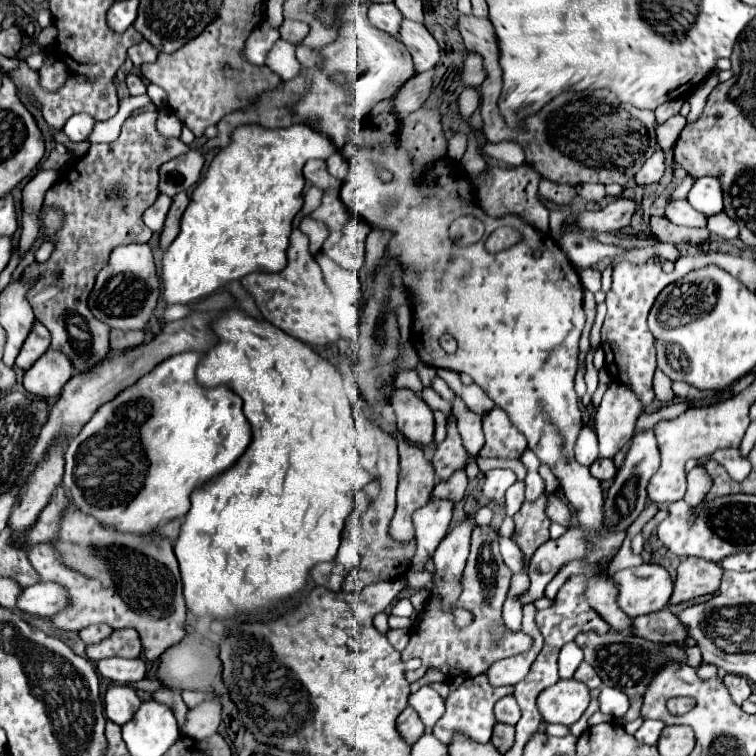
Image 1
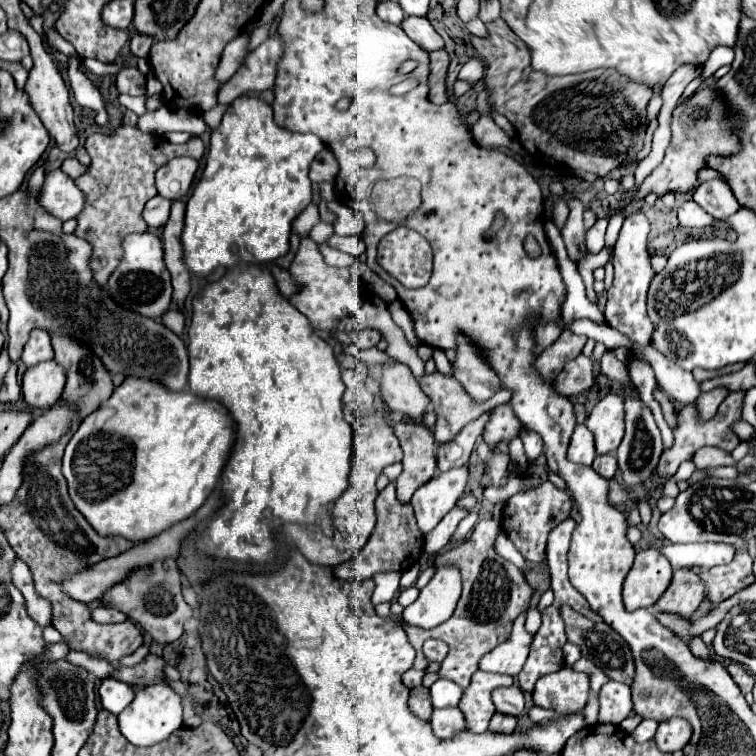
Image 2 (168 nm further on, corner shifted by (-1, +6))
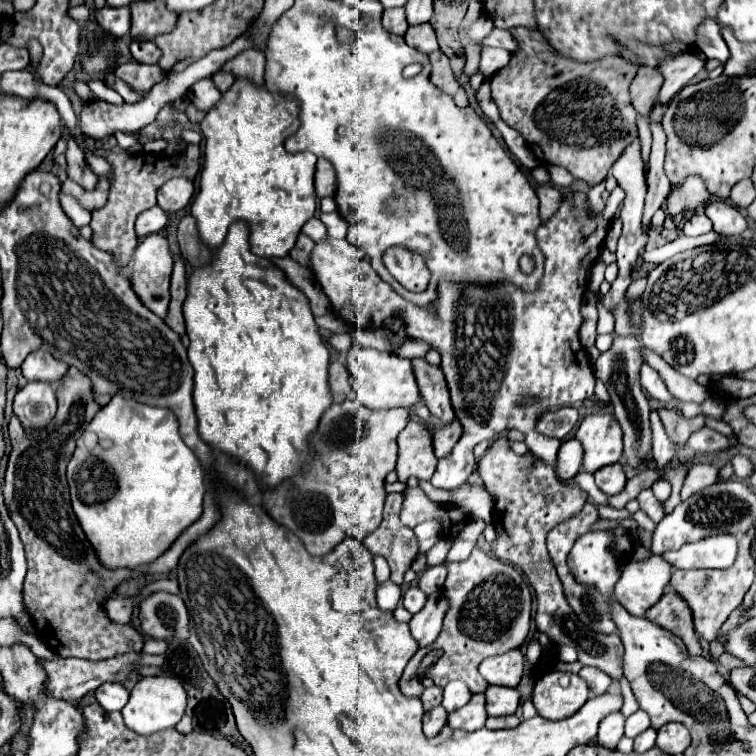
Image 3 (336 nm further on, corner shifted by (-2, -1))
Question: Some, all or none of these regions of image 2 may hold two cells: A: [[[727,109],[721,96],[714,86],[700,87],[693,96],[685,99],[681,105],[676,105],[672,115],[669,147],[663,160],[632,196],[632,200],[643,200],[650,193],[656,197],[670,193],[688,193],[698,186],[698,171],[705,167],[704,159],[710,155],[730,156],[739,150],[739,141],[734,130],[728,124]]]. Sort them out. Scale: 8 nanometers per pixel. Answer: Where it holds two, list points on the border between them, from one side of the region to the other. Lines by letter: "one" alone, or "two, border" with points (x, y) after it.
A: one

